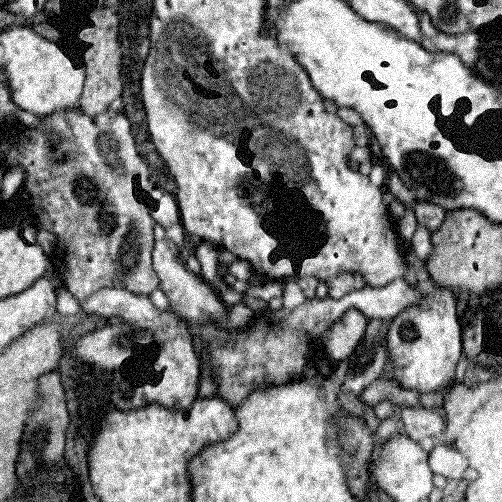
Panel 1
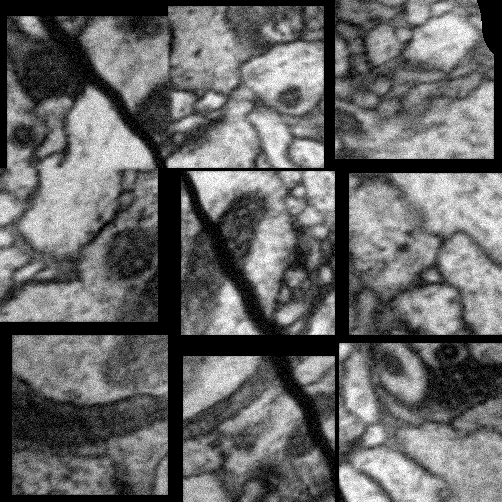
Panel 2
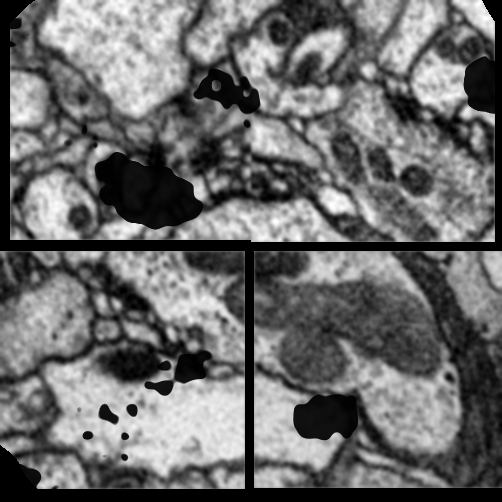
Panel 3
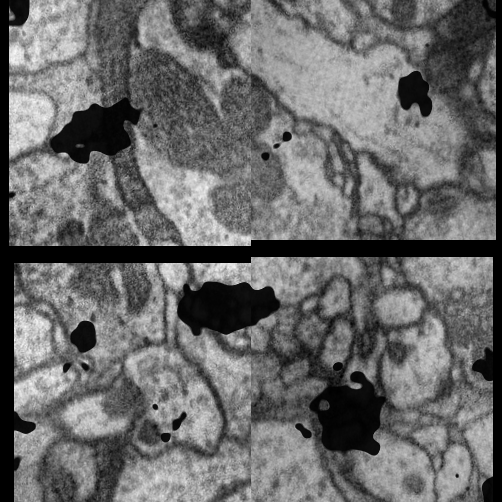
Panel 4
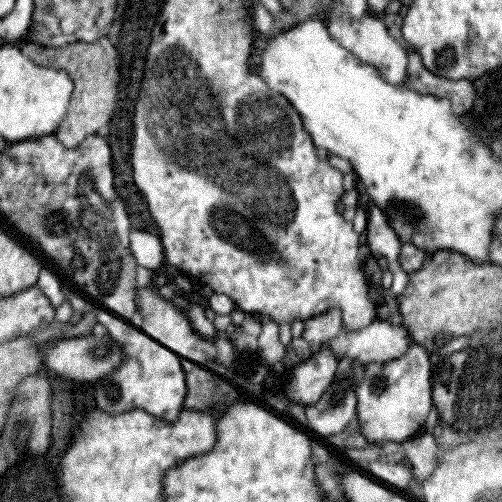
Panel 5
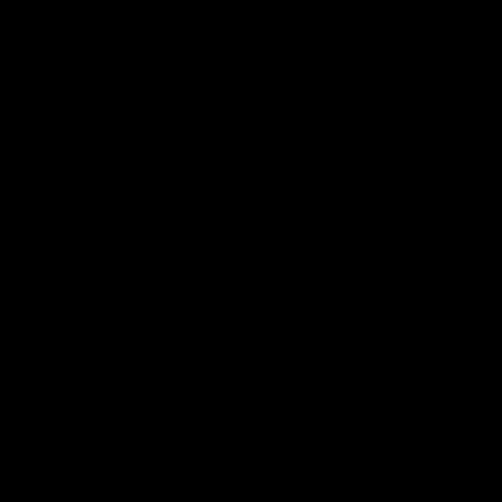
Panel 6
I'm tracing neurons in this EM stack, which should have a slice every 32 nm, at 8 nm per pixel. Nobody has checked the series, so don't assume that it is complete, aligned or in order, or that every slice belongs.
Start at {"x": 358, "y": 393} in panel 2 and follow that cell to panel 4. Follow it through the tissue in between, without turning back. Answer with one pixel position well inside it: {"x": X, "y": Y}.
{"x": 180, "y": 407}

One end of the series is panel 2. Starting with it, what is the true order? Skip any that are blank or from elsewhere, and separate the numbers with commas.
2, 1, 3, 5, 4

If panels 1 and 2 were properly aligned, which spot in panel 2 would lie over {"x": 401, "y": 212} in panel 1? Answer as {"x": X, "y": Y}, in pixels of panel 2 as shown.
{"x": 183, "y": 133}

